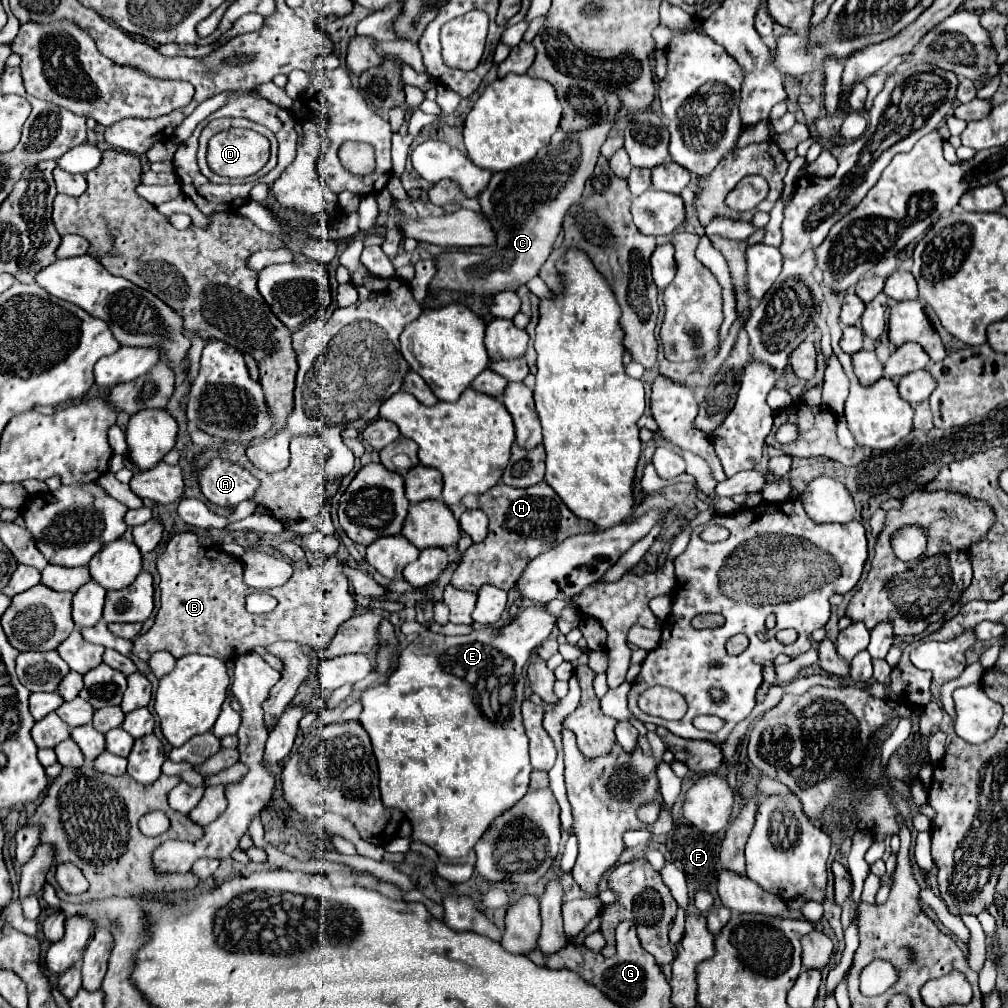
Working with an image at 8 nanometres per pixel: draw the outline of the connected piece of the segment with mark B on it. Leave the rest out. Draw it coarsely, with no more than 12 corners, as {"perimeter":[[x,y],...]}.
{"perimeter":[[193,532],[157,560],[161,608],[141,660],[321,650],[353,616],[337,558],[315,558],[245,610],[243,566]]}

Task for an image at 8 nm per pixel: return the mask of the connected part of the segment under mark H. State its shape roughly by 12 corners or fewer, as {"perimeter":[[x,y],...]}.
{"perimeter":[[547,482],[465,496],[489,516],[451,584],[509,590],[535,556],[595,530]]}

